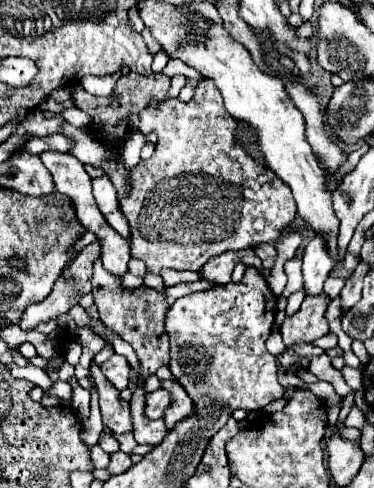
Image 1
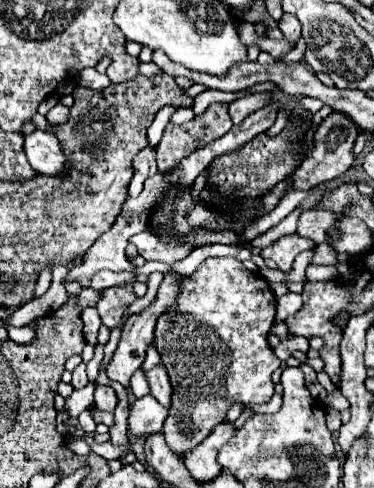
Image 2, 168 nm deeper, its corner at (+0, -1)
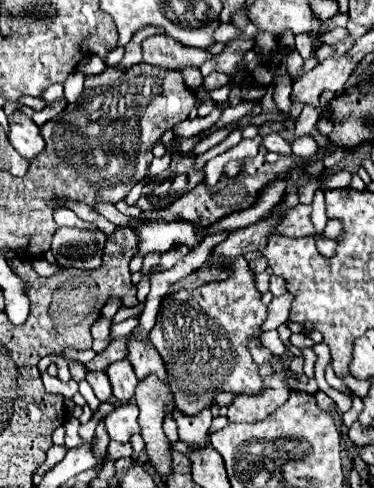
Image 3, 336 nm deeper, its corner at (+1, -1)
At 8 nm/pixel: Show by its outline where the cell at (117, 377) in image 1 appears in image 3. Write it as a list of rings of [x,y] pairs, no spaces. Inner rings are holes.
[[[122,359],[122,361],[116,361],[112,363],[108,369],[106,369],[106,375],[112,383],[112,395],[118,399],[118,401],[130,401],[134,397],[134,389],[136,389],[136,375],[132,371],[132,365]]]

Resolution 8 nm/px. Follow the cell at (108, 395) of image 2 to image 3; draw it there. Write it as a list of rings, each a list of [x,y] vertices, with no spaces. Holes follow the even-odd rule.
[[[88,371],[86,373],[86,381],[92,385],[96,397],[100,401],[108,401],[112,397],[112,387],[110,387],[110,379],[104,371]]]

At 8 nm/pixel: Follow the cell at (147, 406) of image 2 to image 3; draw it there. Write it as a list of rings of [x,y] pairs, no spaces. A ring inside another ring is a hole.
[[[126,403],[116,407],[104,421],[108,437],[112,441],[126,443],[134,433],[140,433],[138,427],[138,407],[134,403]]]

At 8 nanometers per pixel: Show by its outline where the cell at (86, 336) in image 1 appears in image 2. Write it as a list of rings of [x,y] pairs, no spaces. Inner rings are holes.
[[[81,363],[81,365],[77,365],[75,369],[73,369],[73,381],[71,381],[71,385],[75,387],[75,389],[83,389],[85,385],[87,385],[87,373],[85,373],[85,363]]]

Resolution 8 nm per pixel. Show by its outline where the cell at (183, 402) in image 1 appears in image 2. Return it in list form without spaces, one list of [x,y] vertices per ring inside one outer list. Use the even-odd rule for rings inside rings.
[[[159,365],[159,367],[155,367],[155,369],[151,369],[151,371],[147,371],[145,373],[147,375],[147,379],[149,379],[149,387],[151,387],[151,395],[163,405],[163,407],[167,407],[169,409],[169,403],[171,403],[171,391],[173,391],[173,387],[171,387],[171,381],[169,381],[169,375],[167,375],[167,371],[165,371],[165,367],[163,365]]]

